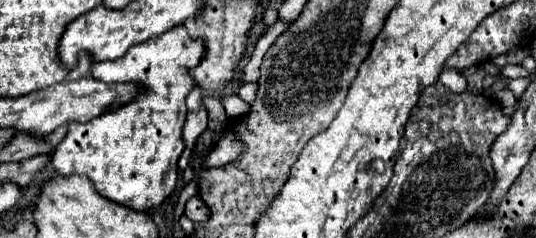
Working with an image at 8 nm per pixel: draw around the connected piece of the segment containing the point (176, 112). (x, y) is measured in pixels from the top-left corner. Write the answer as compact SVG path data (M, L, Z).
M182 26L182 28L172 28L172 32L164 32L164 36L158 36L156 40L146 40L144 44L136 44L136 48L130 48L120 60L96 62L92 68L92 76L100 78L102 82L122 80L122 82L146 84L146 92L140 94L130 104L120 106L116 110L108 110L92 118L90 122L84 124L72 122L68 126L66 138L54 150L52 168L60 176L72 176L72 174L88 176L96 192L100 192L100 196L116 204L122 204L126 208L146 212L150 208L160 206L176 188L178 158L184 152L184 140L182 140L182 128L186 120L184 96L188 96L188 88L192 88L192 78L188 76L188 68L200 62L202 52L204 46L200 44L200 40L192 40L186 28Z

